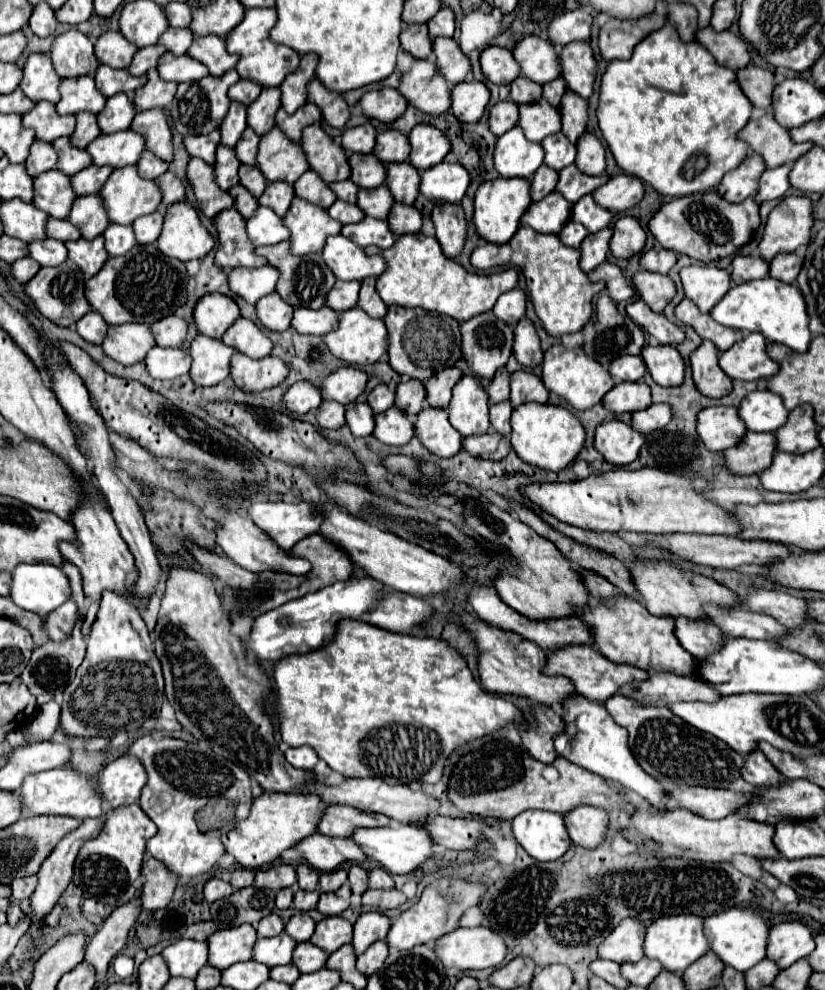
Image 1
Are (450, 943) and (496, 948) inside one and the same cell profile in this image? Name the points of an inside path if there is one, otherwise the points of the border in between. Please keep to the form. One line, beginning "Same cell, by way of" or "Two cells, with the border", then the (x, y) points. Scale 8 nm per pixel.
Same cell, by way of (460, 950)

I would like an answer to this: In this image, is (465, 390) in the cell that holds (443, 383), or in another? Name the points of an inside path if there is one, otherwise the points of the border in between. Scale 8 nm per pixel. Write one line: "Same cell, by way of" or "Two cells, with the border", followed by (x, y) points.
Two cells, with the border (447, 409), (449, 407), (449, 402), (453, 397), (453, 388), (457, 385), (457, 382), (459, 382), (459, 380), (461, 380), (461, 378), (464, 375)

